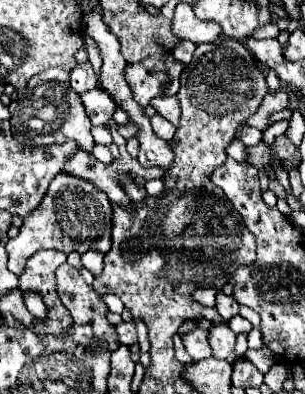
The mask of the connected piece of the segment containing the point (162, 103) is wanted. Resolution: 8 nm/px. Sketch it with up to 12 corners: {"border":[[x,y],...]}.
{"border":[[175,95],[155,97],[151,105],[175,127],[181,107]]}

